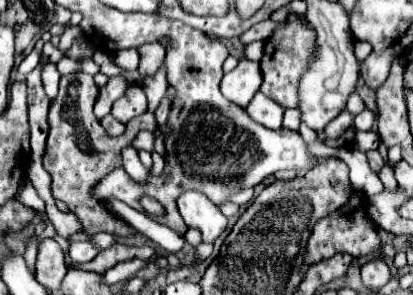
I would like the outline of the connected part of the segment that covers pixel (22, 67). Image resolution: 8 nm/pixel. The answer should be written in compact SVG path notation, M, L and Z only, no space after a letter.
M39 39L35 44L35 50L33 50L29 56L25 56L25 58L21 60L21 64L19 64L19 68L17 68L19 76L27 76L27 74L39 64L39 56L41 56L44 43L42 39Z

